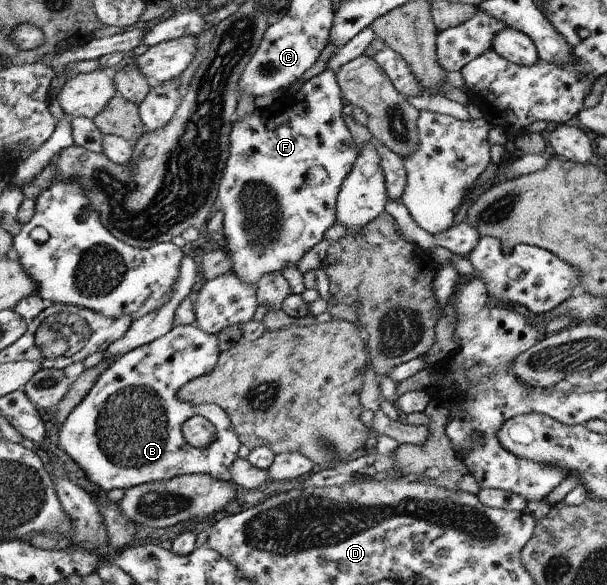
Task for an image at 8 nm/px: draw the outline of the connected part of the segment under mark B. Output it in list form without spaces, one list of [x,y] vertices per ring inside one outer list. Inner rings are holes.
[[[173,325],[166,334],[120,356],[98,374],[86,396],[66,416],[59,426],[55,443],[79,468],[80,475],[108,492],[112,488],[127,488],[144,483],[168,480],[189,474],[208,474],[214,480],[224,480],[230,464],[237,459],[240,443],[230,428],[226,413],[216,404],[190,404],[178,400],[178,389],[186,382],[204,376],[218,360],[216,335],[206,334],[190,325]],[[200,415],[214,426],[214,440],[206,448],[192,448],[181,433],[181,426],[191,416]]]

